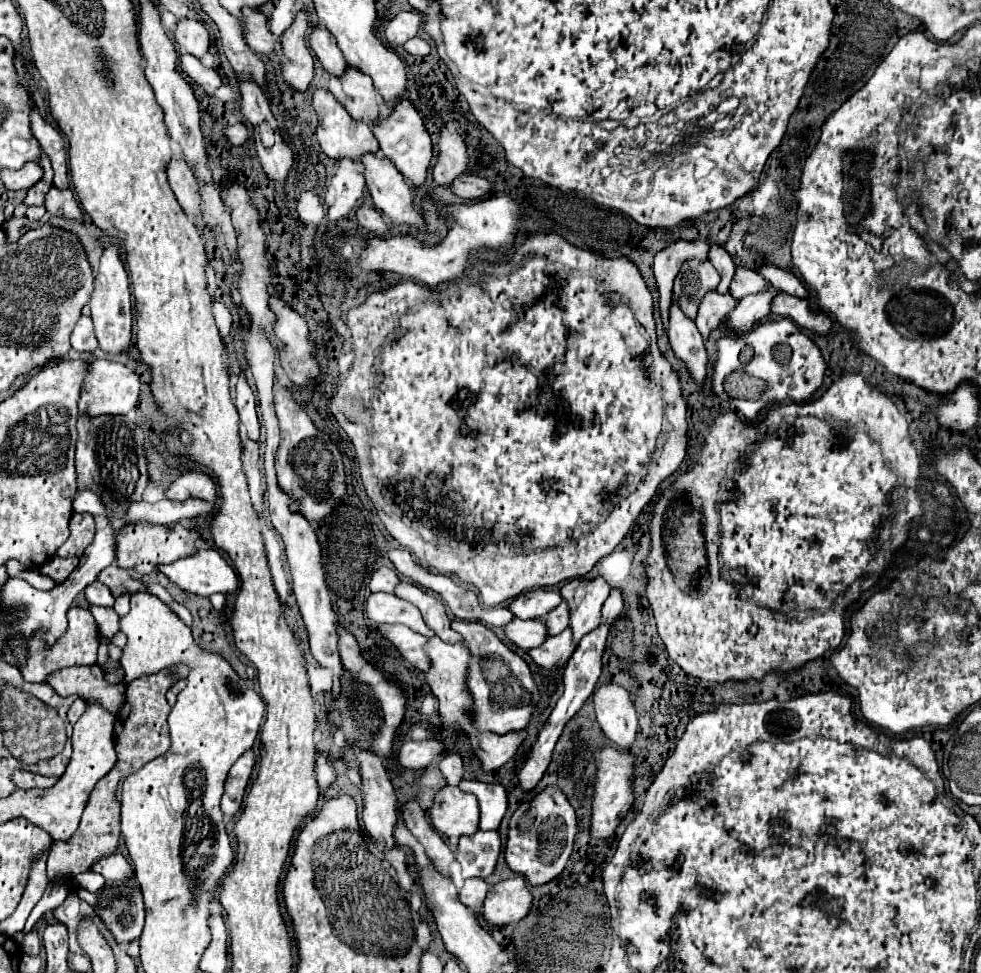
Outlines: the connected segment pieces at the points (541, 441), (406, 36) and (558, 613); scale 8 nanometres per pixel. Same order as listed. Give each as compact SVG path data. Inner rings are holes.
M533 234L515 252L525 254L513 254L509 262L501 266L475 260L473 268L467 270L467 278L451 282L445 288L431 290L415 282L403 282L371 294L363 306L353 308L347 326L353 334L355 362L329 407L354 445L363 486L387 532L407 548L421 566L439 574L455 574L459 580L473 584L485 606L499 606L525 590L555 586L563 580L585 576L603 556L617 548L655 496L659 484L677 472L687 450L687 402L681 396L677 374L657 346L653 298L635 264L627 258L605 260L575 248L557 234ZM381 434L393 434L389 446L381 442ZM389 454L401 454L405 466L401 466L397 458L389 458ZM453 530L469 530L469 534L453 534Z
M399 12L385 26L385 40L389 44L403 46L407 40L411 40L415 34L419 34L421 26L423 26L423 14L419 14L419 12Z
M561 602L557 608L553 608L545 620L545 624L549 626L549 634L559 634L565 628L569 628L569 608L567 602Z

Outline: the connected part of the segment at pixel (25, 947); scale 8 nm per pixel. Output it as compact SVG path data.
M31 930L24 936L20 944L22 954L38 955L41 949L41 938L35 930Z

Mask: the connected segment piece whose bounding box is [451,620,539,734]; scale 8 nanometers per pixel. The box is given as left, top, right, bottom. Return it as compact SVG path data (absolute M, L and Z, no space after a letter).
M453 620L453 630L465 638L465 646L471 650L473 658L469 662L469 692L475 700L475 726L479 730L489 730L495 734L507 734L511 730L523 730L539 704L539 684L529 668L529 664L505 646L493 630L481 622Z

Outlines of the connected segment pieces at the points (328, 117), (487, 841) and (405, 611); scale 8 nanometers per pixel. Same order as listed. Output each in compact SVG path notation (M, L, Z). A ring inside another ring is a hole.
M317 90L313 94L313 108L319 116L319 128L317 128L317 140L321 144L321 150L333 158L333 160L341 160L341 158L351 158L355 162L361 162L361 154L377 154L379 146L377 146L377 138L371 132L371 126L367 122L355 120L347 114L347 110L335 100L335 96L327 90Z
M479 830L473 836L459 838L457 862L463 868L463 878L487 878L495 872L501 852L499 832Z
M387 592L371 594L367 598L365 614L375 624L405 624L413 632L419 632L427 638L435 636L433 630L429 630L429 626L425 626L421 612L413 604L397 598L395 594L387 594Z

